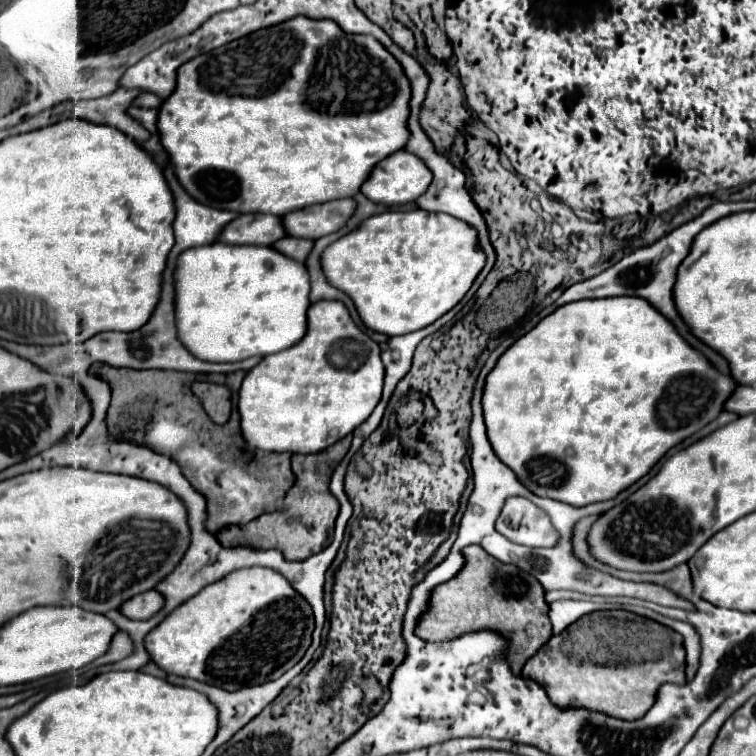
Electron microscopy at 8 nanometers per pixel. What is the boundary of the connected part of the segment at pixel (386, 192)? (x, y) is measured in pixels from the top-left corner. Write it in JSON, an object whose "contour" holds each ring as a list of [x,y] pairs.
{"contour":[[[397,150],[391,156],[383,158],[371,170],[369,178],[361,186],[361,194],[377,204],[387,204],[387,206],[407,204],[407,202],[417,200],[427,190],[429,184],[431,184],[431,172],[425,166],[425,162],[421,158],[417,158],[415,154],[409,154],[407,150]]]}

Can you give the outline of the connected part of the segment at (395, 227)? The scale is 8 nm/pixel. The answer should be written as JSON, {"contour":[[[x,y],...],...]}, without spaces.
{"contour":[[[419,208],[371,216],[361,222],[361,228],[329,244],[321,254],[321,270],[327,282],[343,290],[355,302],[359,318],[367,328],[387,336],[415,332],[441,318],[465,296],[483,266],[485,262],[481,262],[481,258],[471,258],[471,250],[465,250],[465,222],[449,214],[425,212]]]}

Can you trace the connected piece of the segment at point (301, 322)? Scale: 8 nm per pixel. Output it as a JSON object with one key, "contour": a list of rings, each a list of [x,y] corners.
{"contour":[[[207,244],[207,246],[197,246],[189,248],[183,254],[179,254],[175,270],[173,270],[173,280],[175,280],[175,326],[177,326],[177,338],[195,358],[203,358],[203,362],[239,362],[251,356],[269,356],[275,352],[281,352],[285,348],[291,348],[297,344],[307,328],[307,308],[309,308],[309,274],[305,270],[305,264],[295,262],[277,250],[271,250],[267,246],[229,246],[229,244]]]}

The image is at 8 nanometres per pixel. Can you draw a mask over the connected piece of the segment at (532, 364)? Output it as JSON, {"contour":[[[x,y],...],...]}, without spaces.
{"contour":[[[617,296],[617,298],[605,298],[605,300],[579,300],[565,304],[545,316],[531,332],[521,336],[517,342],[513,342],[503,356],[497,360],[495,368],[485,378],[483,388],[483,416],[487,426],[487,438],[491,442],[491,448],[495,450],[497,458],[501,458],[503,464],[507,464],[519,482],[527,486],[533,494],[559,500],[571,506],[585,506],[593,502],[603,502],[613,496],[617,496],[623,488],[637,482],[641,476],[645,476],[659,458],[679,444],[683,438],[691,436],[693,432],[707,426],[711,420],[719,416],[723,410],[723,402],[731,396],[735,390],[735,382],[731,376],[719,374],[697,350],[693,350],[673,328],[673,324],[661,316],[653,306],[649,306],[643,298],[633,296]]]}

